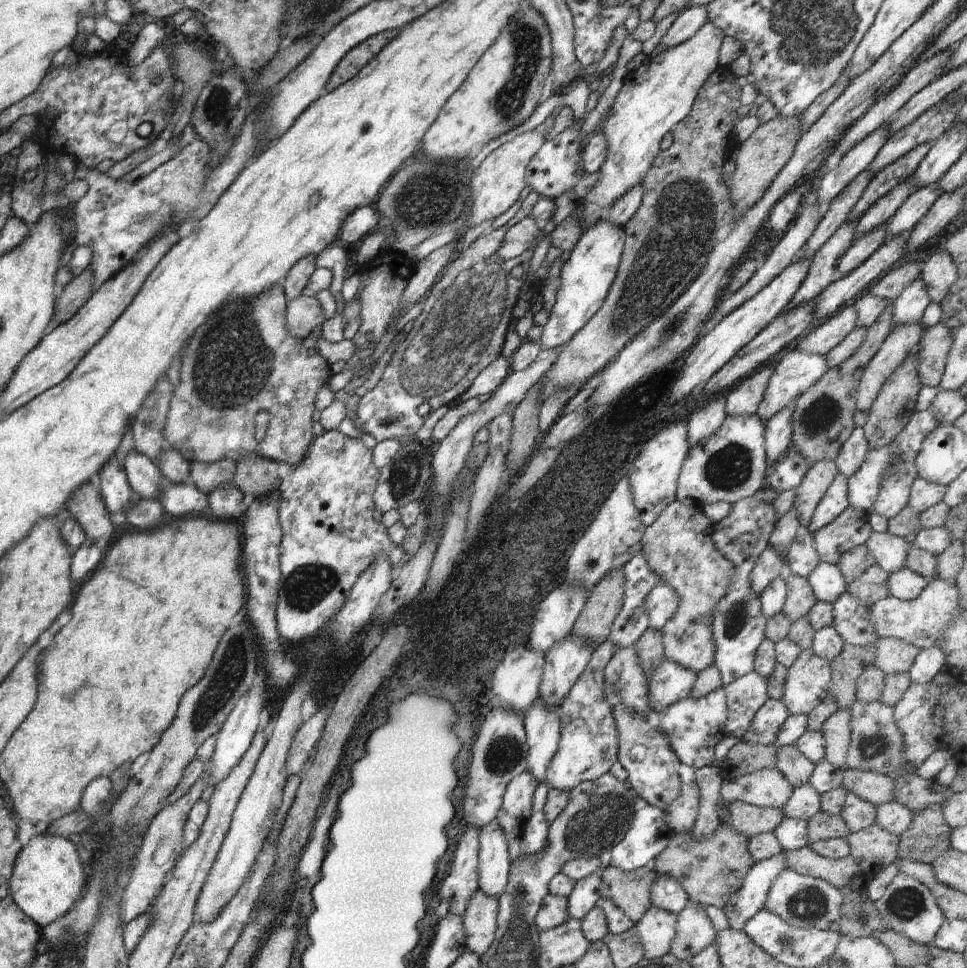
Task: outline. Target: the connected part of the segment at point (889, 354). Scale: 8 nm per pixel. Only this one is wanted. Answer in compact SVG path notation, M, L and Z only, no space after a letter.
M922 323L902 324L902 326L898 326L898 324L894 325L890 334L886 336L886 340L884 340L882 346L880 346L880 350L878 350L878 352L874 354L874 358L866 364L862 378L859 380L859 387L857 388L856 406L853 414L853 421L856 427L862 429L866 422L868 422L868 414L870 408L872 408L874 398L878 396L878 392L886 380L888 380L888 376L896 370L897 366L900 366L900 364L904 362L904 359L910 352L914 352L914 349L920 343L923 328Z

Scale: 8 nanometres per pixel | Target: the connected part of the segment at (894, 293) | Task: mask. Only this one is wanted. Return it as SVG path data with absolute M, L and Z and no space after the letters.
M917 261L908 262L899 268L890 270L881 280L878 280L878 282L872 282L868 288L864 288L864 290L858 294L857 298L863 295L872 295L892 302L900 296L906 286L910 286L916 278L920 277L921 272L921 263Z

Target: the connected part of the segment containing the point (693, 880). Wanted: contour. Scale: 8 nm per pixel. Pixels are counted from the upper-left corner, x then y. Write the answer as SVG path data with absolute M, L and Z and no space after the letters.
M722 822L712 838L700 842L696 842L691 834L674 834L652 866L660 876L672 876L684 888L691 902L724 908L730 895L741 886L747 870L755 863L748 850L749 840Z

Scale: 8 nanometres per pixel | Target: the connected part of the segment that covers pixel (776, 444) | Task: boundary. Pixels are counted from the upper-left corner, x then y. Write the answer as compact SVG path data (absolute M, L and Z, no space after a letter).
M792 400L786 408L782 408L778 414L770 417L765 423L765 448L767 466L774 462L780 462L791 444L792 414L794 414L795 402Z

